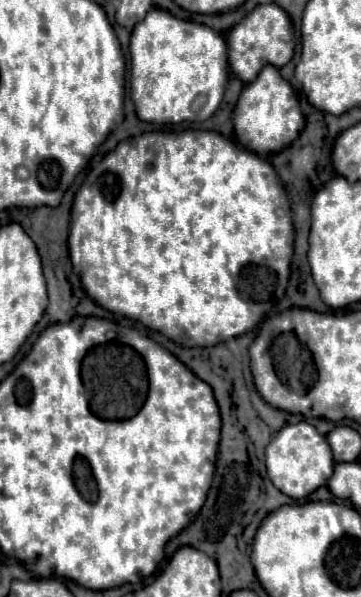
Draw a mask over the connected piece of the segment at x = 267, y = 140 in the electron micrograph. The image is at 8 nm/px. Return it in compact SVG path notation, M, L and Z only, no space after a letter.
M272 65L264 67L260 75L252 83L248 83L242 95L238 97L238 103L234 109L234 133L238 143L244 149L254 151L258 155L278 153L300 135L302 127L304 127L304 117L290 83L282 79L276 67Z

